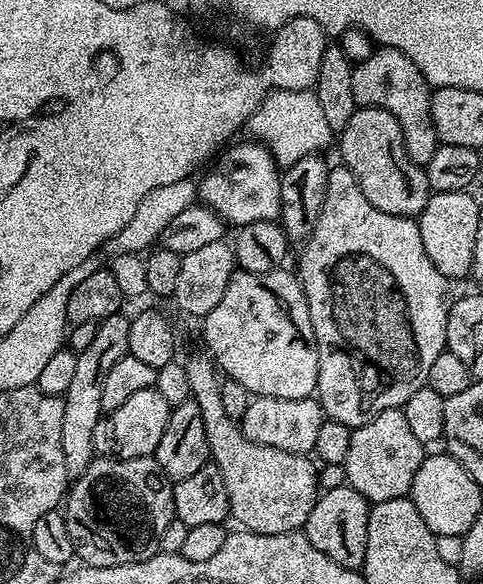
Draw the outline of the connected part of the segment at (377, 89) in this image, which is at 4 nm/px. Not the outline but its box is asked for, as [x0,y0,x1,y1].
[350,46,442,167]

